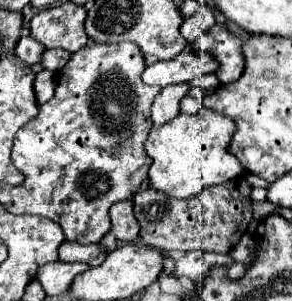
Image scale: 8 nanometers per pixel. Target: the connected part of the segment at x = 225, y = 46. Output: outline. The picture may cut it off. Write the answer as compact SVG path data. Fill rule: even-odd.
M215 23L193 45L219 59L219 69L215 71L219 83L231 83L241 77L245 69L245 59L241 51L243 41L229 33L225 25Z

